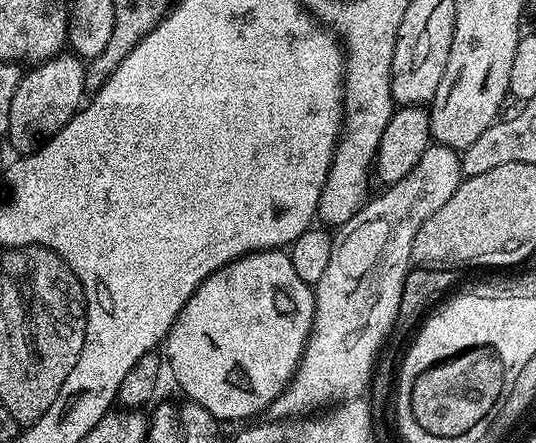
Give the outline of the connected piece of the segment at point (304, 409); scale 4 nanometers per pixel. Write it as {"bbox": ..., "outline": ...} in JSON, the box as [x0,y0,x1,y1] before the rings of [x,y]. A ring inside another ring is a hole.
{"bbox":[269,143,463,419],"outline":[[[433,143],[417,159],[417,167],[405,175],[395,185],[386,186],[380,197],[372,196],[363,208],[358,209],[348,221],[338,226],[334,234],[333,256],[329,258],[329,267],[325,275],[313,286],[315,294],[315,318],[311,334],[307,336],[307,345],[299,360],[297,371],[282,395],[275,400],[269,410],[275,419],[290,419],[302,415],[311,415],[326,410],[344,401],[353,401],[359,393],[371,384],[371,375],[377,364],[379,350],[388,340],[397,319],[401,303],[401,287],[407,274],[413,268],[411,244],[425,219],[439,210],[457,191],[462,183],[463,162],[460,154],[449,146]]]}

